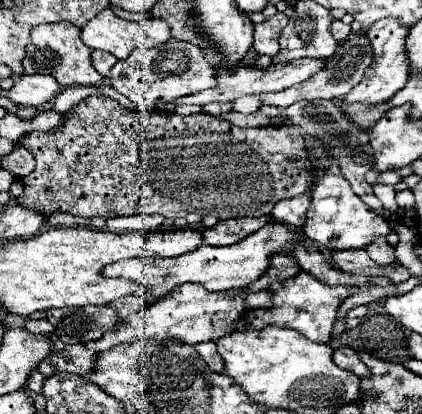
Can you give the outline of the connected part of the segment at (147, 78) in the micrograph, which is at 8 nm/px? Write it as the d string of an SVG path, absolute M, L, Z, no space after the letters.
M168 40L166 44L150 50L134 50L126 60L120 60L110 72L110 84L120 94L136 104L138 110L148 110L154 104L164 104L218 84L216 68L206 60L202 48L190 42Z

